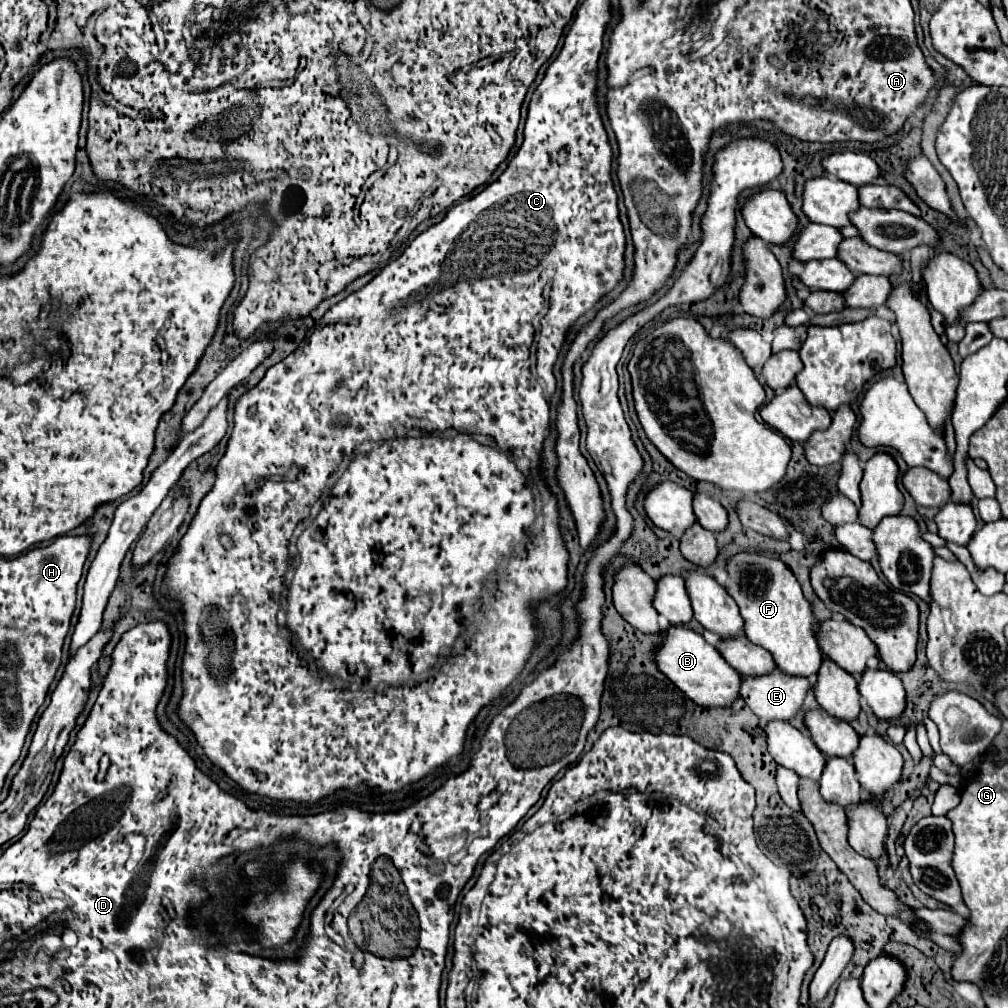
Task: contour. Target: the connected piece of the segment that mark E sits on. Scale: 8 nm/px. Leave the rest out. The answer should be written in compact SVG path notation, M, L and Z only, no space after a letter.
M776 669L770 675L744 677L740 695L762 721L790 721L802 713L808 689L806 677L792 677Z

